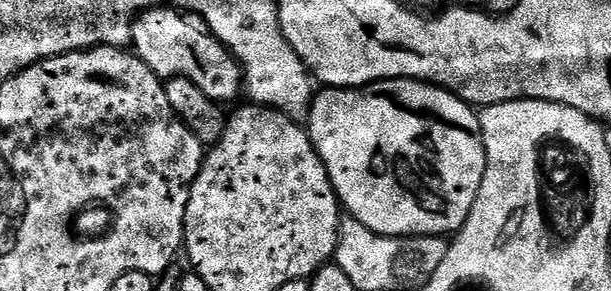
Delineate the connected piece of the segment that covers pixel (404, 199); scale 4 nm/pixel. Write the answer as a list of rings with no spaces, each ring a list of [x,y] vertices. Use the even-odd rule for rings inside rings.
[[[407,79],[375,81],[373,85],[366,85],[362,89],[328,87],[320,92],[315,94],[306,114],[306,128],[312,139],[312,146],[318,151],[347,216],[362,222],[370,231],[387,237],[444,237],[459,233],[470,215],[470,207],[474,207],[474,199],[478,199],[478,187],[482,187],[482,175],[486,175],[486,163],[488,162],[477,110],[461,97],[449,93],[447,89],[442,89],[439,85],[429,85],[422,81]]]

